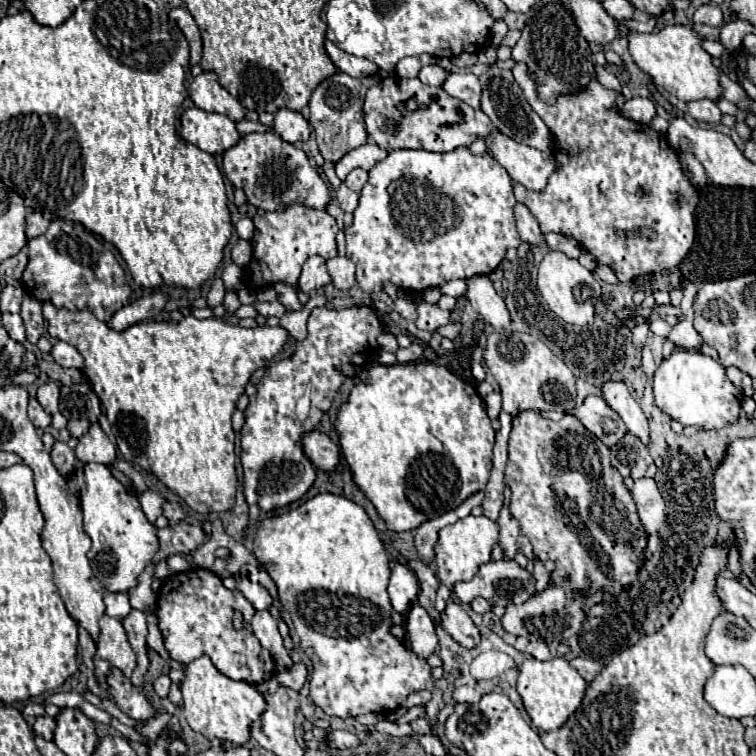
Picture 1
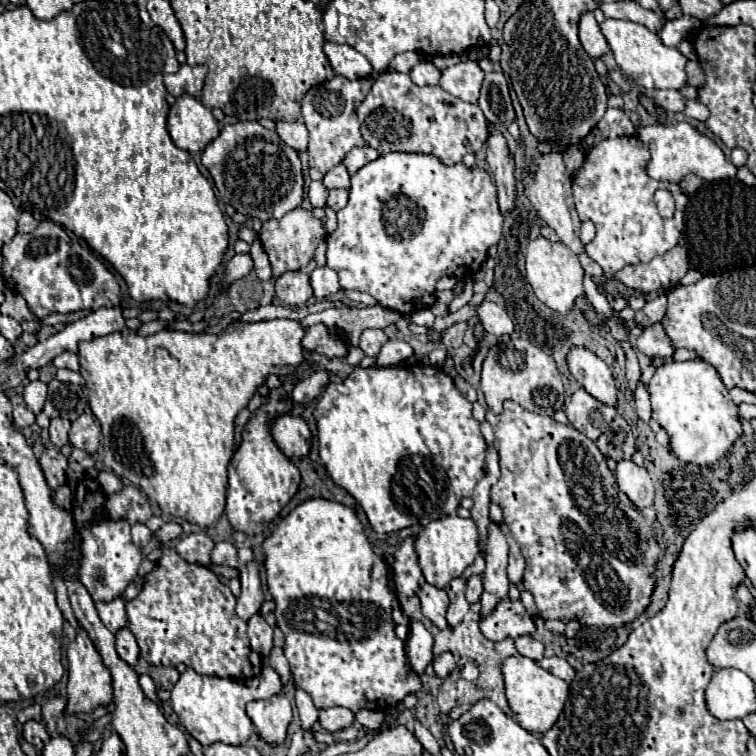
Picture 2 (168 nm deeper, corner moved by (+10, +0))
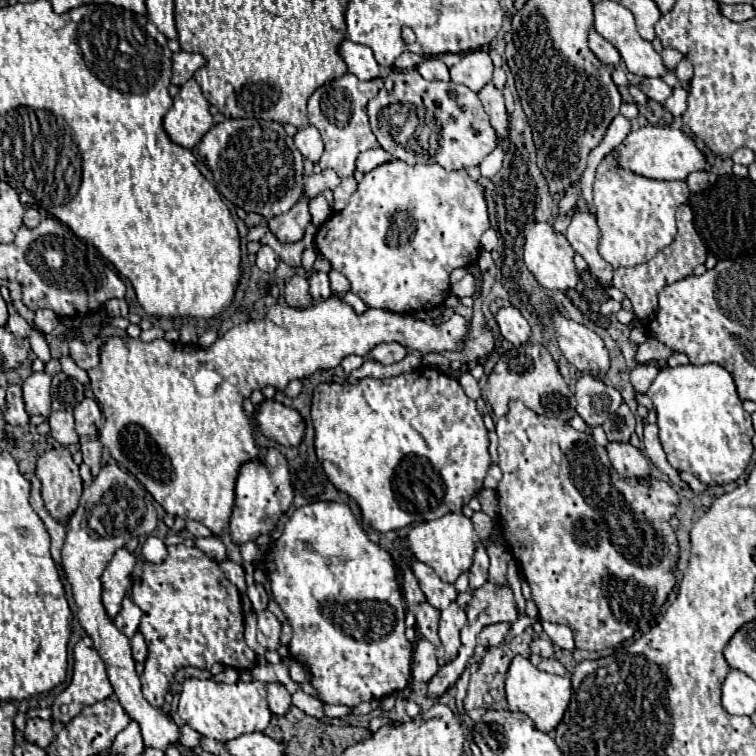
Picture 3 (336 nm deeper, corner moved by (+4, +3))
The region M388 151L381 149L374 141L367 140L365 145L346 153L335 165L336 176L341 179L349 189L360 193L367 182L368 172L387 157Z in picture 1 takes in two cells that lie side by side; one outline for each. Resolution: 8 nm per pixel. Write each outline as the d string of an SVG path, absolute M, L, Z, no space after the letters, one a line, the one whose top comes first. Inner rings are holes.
M367 140L365 145L360 145L359 148L353 149L350 153L346 153L335 165L336 176L341 181L347 178L347 174L353 169L363 169L369 172L376 163L387 157L388 151L381 149L374 141Z
M353 169L351 173L347 174L347 178L342 181L344 185L347 185L349 189L360 193L363 189L363 185L367 182L368 172L363 171L363 169Z

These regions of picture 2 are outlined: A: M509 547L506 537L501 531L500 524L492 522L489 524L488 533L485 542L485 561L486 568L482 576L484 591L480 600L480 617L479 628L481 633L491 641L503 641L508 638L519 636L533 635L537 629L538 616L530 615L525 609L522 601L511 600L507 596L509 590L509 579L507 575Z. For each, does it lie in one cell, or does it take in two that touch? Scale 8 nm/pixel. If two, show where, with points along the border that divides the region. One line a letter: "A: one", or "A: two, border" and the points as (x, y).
A: two, border (507, 597), (503, 598), (481, 618)

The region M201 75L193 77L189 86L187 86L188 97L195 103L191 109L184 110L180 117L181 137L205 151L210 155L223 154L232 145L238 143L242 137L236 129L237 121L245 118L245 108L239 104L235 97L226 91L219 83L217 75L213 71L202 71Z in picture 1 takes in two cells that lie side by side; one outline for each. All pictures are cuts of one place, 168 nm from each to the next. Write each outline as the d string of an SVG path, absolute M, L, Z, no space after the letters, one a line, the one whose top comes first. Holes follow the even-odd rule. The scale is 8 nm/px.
M213 71L202 72L193 77L187 86L188 97L195 106L205 111L225 114L233 122L244 119L245 108L221 86L217 75Z
M196 106L184 110L180 123L181 137L210 155L225 153L242 137L230 117Z

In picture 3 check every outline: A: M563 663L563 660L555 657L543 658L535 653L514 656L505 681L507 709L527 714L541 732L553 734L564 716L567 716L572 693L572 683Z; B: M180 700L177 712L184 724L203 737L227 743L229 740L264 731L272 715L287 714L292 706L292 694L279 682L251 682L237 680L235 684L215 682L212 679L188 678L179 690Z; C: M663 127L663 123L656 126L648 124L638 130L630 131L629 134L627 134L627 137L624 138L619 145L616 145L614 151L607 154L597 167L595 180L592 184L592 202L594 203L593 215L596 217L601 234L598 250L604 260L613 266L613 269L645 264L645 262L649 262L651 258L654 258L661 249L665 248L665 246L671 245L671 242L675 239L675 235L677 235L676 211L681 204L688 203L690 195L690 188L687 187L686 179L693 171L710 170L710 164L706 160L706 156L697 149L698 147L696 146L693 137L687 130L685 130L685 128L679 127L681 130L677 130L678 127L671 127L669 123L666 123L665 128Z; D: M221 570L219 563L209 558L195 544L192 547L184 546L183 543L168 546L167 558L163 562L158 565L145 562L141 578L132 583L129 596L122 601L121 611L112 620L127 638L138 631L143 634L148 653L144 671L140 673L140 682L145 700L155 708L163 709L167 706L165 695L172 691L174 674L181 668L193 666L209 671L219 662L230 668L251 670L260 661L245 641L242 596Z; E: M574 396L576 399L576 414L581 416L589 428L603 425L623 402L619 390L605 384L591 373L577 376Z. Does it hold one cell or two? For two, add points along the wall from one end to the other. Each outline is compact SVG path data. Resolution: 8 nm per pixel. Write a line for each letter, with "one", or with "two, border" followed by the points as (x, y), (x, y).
A: two, border (528, 656), (527, 658), (543, 671), (558, 675), (567, 674)
B: two, border (267, 683), (265, 686), (265, 699), (272, 714)
C: two, border (614, 151), (613, 162), (619, 167), (653, 179), (685, 181)
D: two, border (129, 596), (141, 613), (138, 630)
E: one

